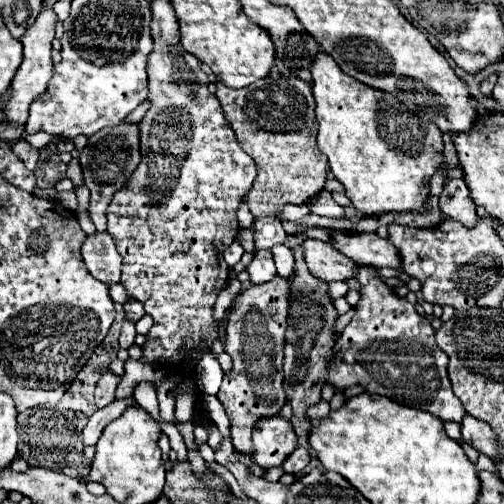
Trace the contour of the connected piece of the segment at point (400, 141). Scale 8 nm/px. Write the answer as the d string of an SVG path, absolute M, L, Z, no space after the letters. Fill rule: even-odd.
M320 51L310 65L312 73L312 93L316 99L316 119L320 125L318 131L318 149L328 159L328 165L334 177L346 187L346 195L352 205L364 215L378 215L388 211L422 211L424 201L430 193L428 181L442 167L442 133L438 127L420 123L416 115L412 115L394 95L386 95L384 91L366 87L358 83L350 75L346 75L338 63Z

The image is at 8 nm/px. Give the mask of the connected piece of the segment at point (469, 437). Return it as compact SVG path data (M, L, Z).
M464 415L464 419L462 419L462 437L478 453L488 455L490 459L494 459L494 455L498 455L498 443L494 443L494 429L488 423L474 419L472 415Z

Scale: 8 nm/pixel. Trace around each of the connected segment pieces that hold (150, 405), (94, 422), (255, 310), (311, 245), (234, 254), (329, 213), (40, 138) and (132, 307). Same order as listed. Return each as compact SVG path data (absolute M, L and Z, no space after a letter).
M138 383L138 387L134 389L134 395L132 395L134 399L136 399L136 403L138 405L142 405L162 427L166 425L162 419L160 419L160 415L158 415L158 399L156 399L156 389L154 387L150 387L150 383Z
M128 397L128 399L122 399L122 401L110 403L110 407L98 409L98 411L88 419L86 427L82 429L82 443L84 443L84 445L96 445L102 429L104 429L112 419L120 417L120 413L122 413L128 405L132 405L132 403L134 403L134 399Z
M276 275L270 283L252 285L244 289L232 303L226 317L226 343L224 351L230 353L234 367L224 375L218 399L226 409L230 419L230 435L236 451L252 453L250 433L254 421L260 417L278 415L286 403L282 389L282 351L284 351L284 331L290 309L290 277Z
M306 237L302 243L308 271L322 281L346 281L354 275L354 261L332 249L320 239Z
M236 239L226 251L224 251L224 259L226 259L226 263L230 265L230 267L234 267L236 263L240 263L240 257L242 257L242 253L244 253L244 249L242 249L242 245L240 245L240 241Z
M320 191L318 195L314 195L308 203L312 213L316 215L322 215L322 217L328 217L328 219L336 219L336 221L348 221L346 213L344 213L344 207L340 207L332 195L328 191Z
M40 131L32 135L27 135L25 140L34 148L41 149L47 146L53 137L46 132Z
M128 298L128 301L123 305L123 309L126 313L126 318L132 319L132 321L138 321L140 317L145 315L142 303L140 303L140 301L136 301L136 299Z

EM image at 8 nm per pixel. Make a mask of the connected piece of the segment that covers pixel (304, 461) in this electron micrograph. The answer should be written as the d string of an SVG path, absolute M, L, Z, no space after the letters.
M296 447L296 449L284 459L282 469L284 469L286 473L294 473L294 475L298 475L308 463L310 463L310 453L308 453L304 447Z

